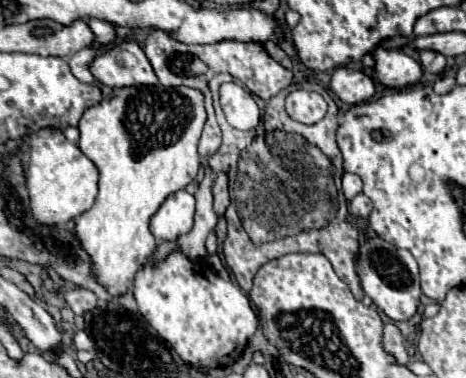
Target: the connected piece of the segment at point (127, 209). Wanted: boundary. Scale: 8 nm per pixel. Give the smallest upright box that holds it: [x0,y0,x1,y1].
[77,85,205,297]

